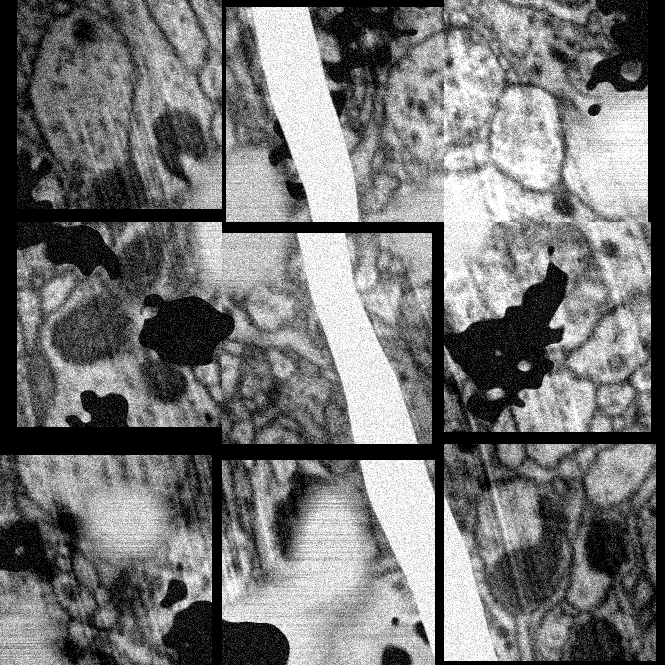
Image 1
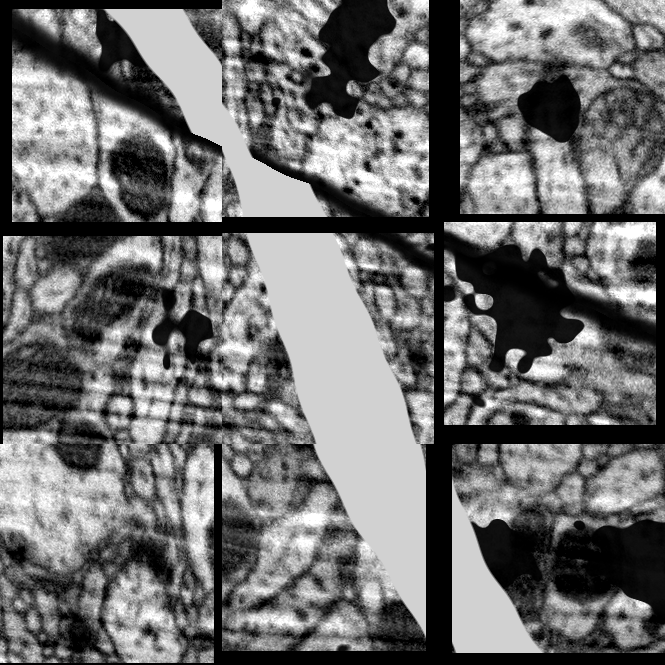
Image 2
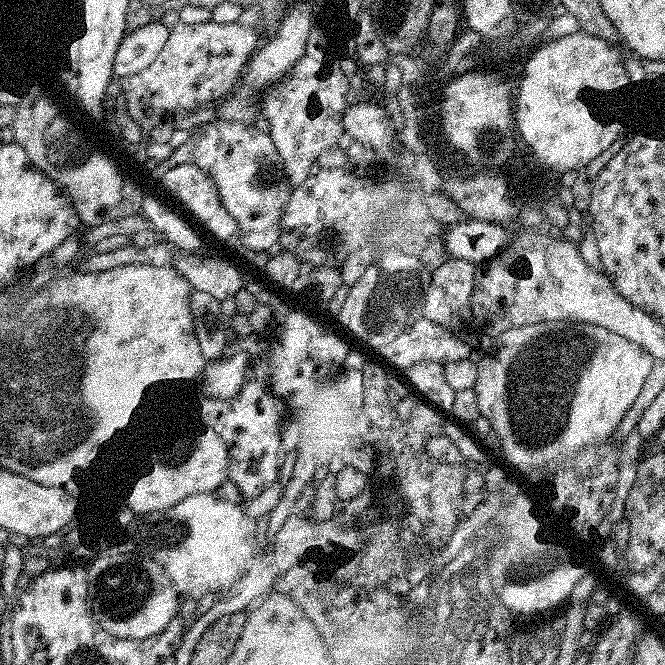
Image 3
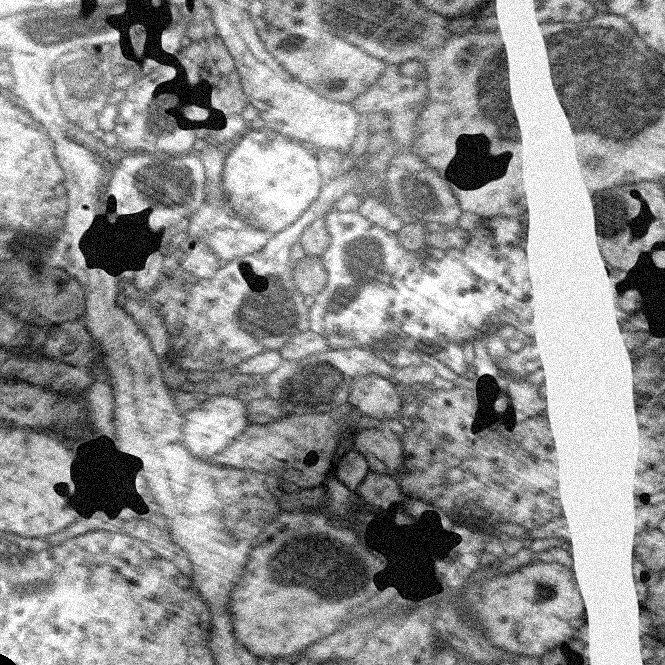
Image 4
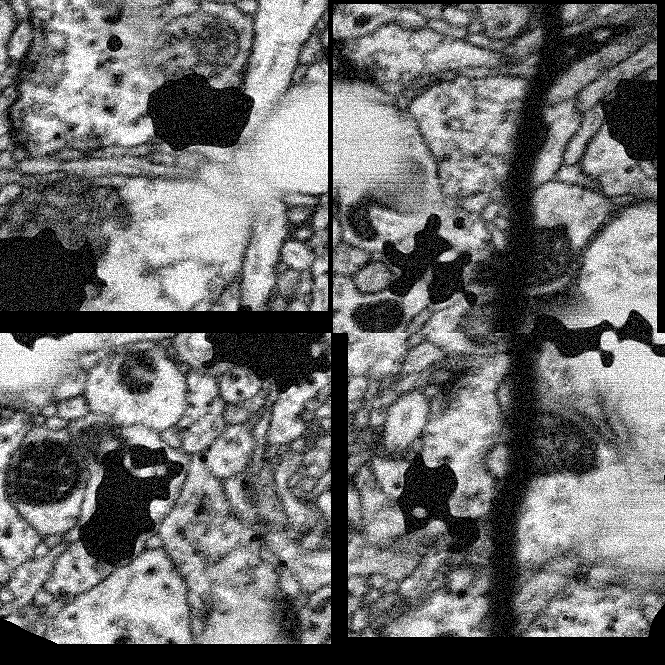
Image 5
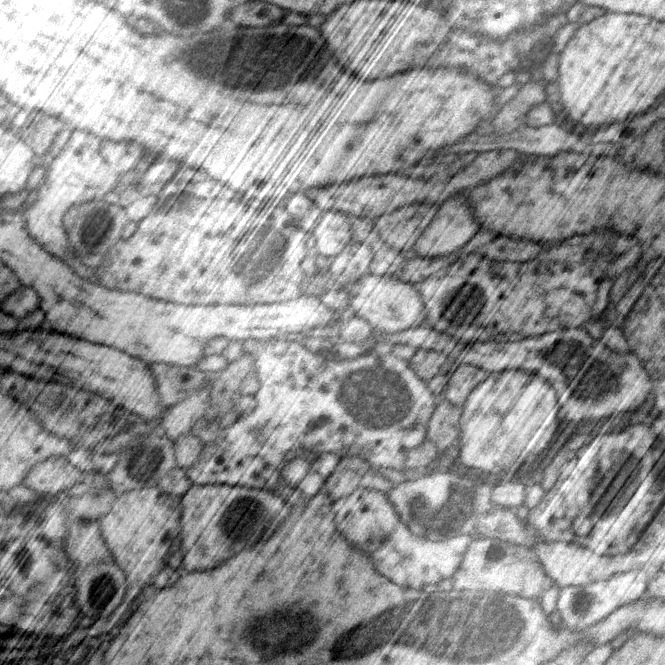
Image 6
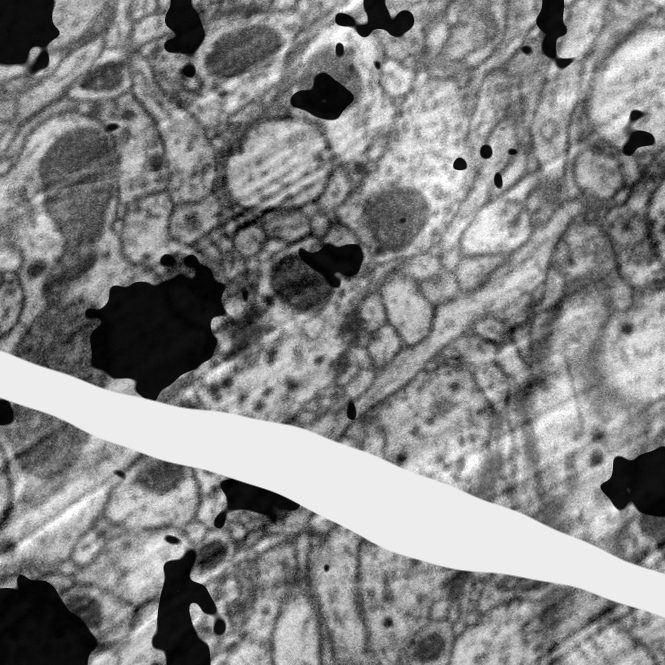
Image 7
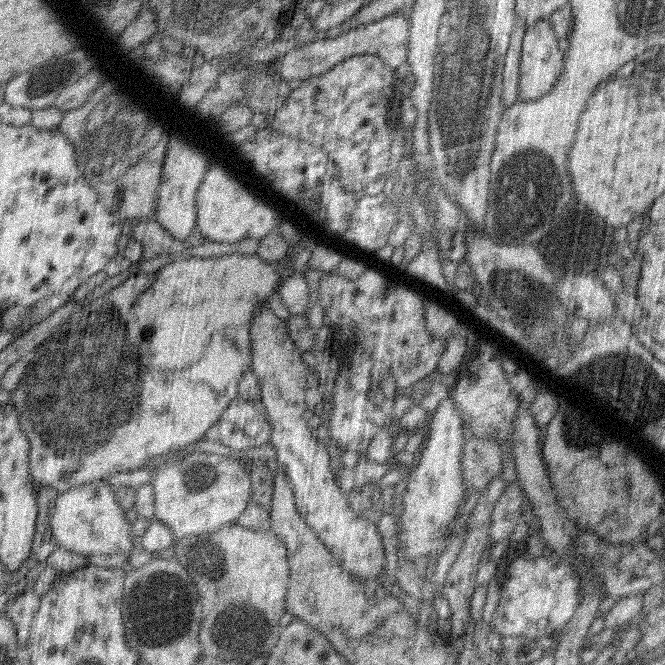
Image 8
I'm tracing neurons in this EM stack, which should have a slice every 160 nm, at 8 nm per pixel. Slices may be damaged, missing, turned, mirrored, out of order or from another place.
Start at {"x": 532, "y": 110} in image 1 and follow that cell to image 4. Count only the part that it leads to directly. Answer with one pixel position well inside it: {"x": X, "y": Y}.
{"x": 267, "y": 181}

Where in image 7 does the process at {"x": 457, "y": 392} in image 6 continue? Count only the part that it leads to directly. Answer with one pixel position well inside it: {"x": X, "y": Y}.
{"x": 340, "y": 187}

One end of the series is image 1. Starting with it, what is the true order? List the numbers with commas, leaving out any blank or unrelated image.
1, 2, 8, 5, 3, 4, 7, 6

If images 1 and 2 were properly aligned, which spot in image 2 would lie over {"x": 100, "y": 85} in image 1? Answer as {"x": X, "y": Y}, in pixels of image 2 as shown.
{"x": 65, "y": 123}

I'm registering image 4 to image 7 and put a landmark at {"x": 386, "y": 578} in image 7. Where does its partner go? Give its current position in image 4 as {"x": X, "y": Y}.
{"x": 520, "y": 469}

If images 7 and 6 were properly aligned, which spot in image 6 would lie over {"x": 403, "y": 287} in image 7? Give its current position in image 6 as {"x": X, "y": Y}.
{"x": 388, "y": 300}

